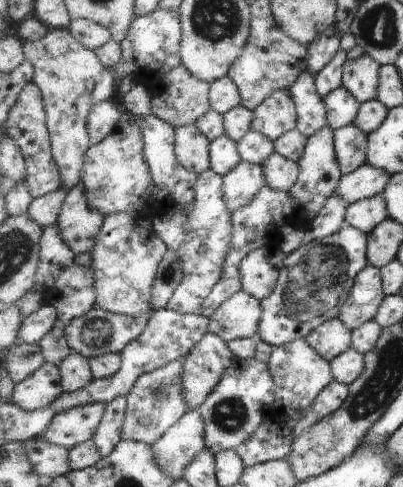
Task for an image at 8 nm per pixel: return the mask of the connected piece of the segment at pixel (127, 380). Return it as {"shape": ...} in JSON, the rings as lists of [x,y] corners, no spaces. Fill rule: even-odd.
{"shape":[[[169,308],[156,309],[149,321],[147,330],[125,348],[123,352],[124,362],[121,370],[111,378],[95,379],[83,390],[77,392],[64,392],[59,399],[51,406],[55,412],[69,412],[74,408],[81,408],[88,404],[98,402],[108,403],[118,396],[129,396],[136,387],[137,380],[141,380],[144,374],[155,372],[159,368],[169,366],[172,362],[185,360],[191,351],[208,335],[211,327],[211,319],[198,313],[180,313]]]}

